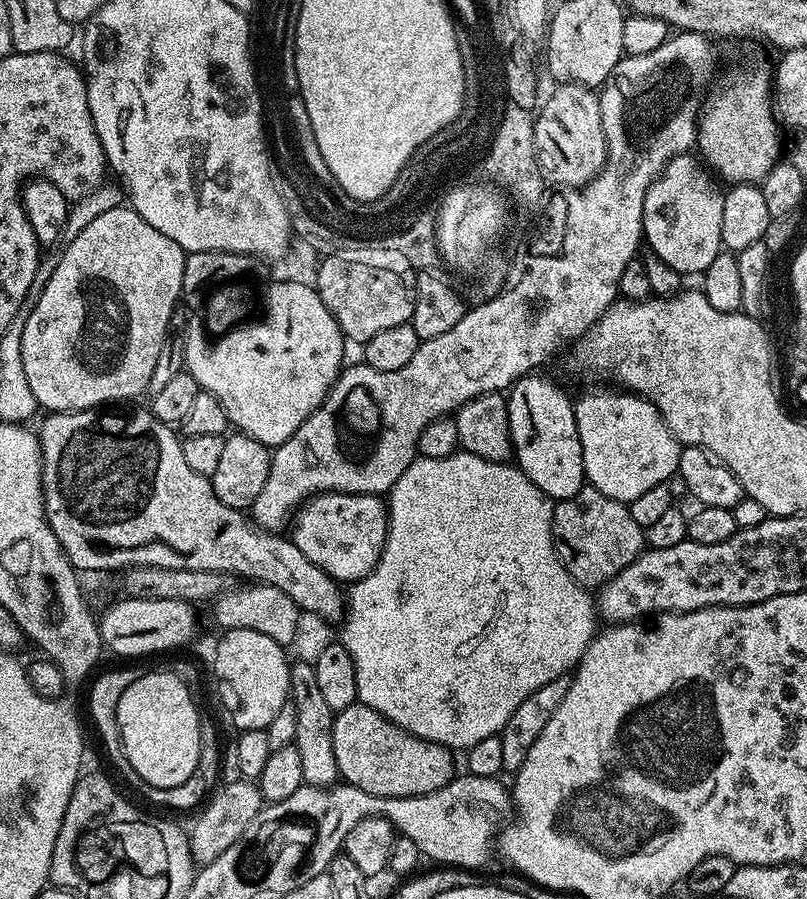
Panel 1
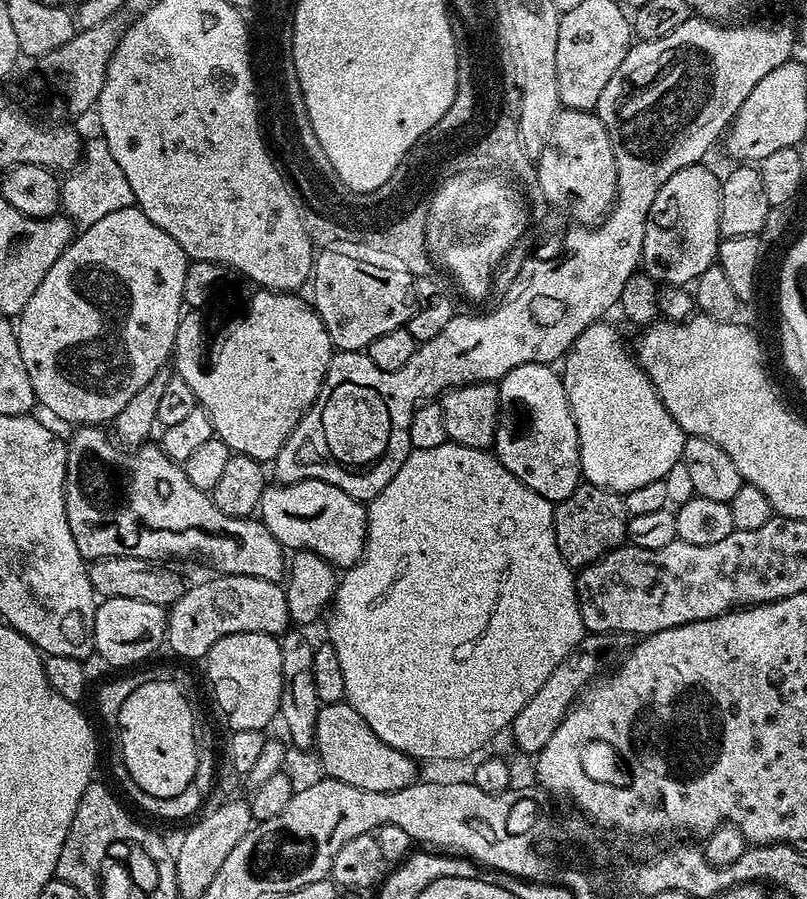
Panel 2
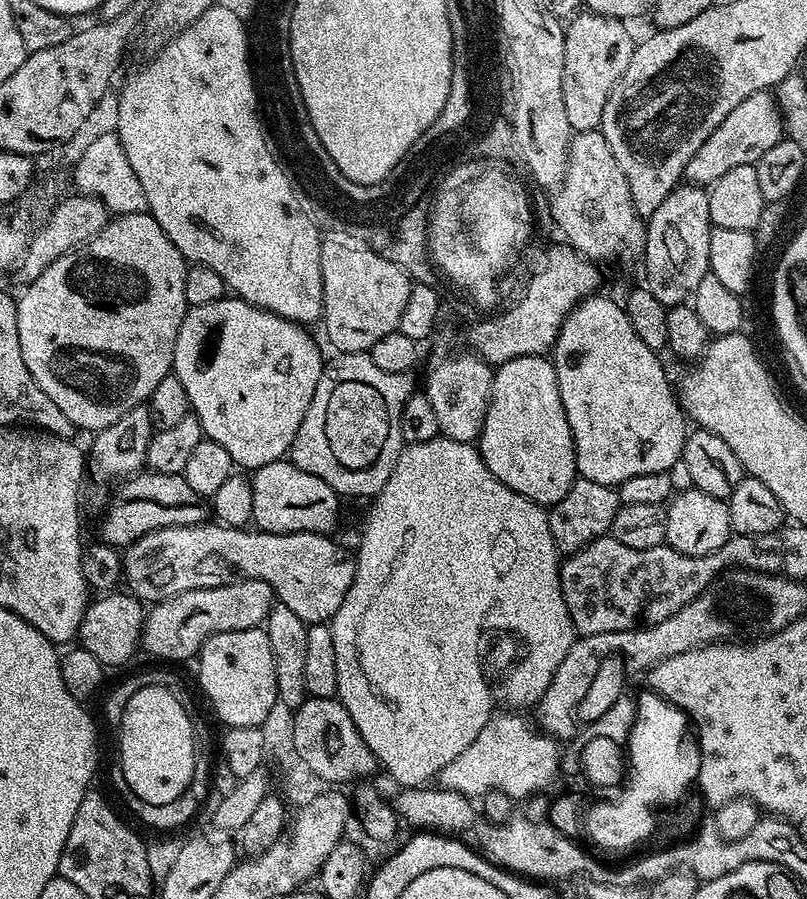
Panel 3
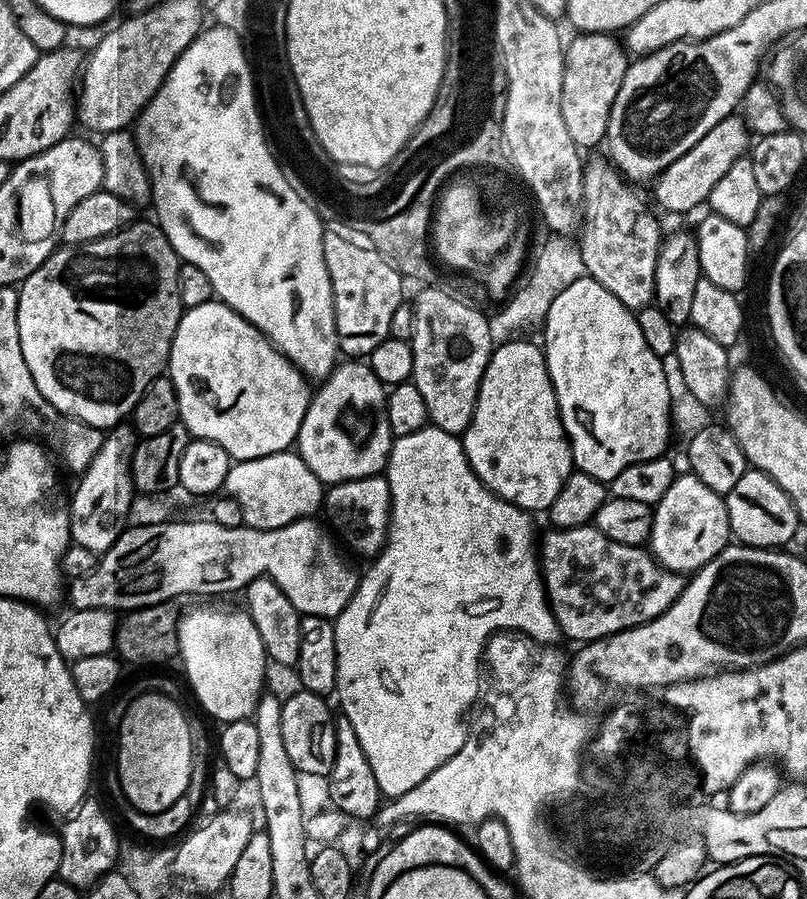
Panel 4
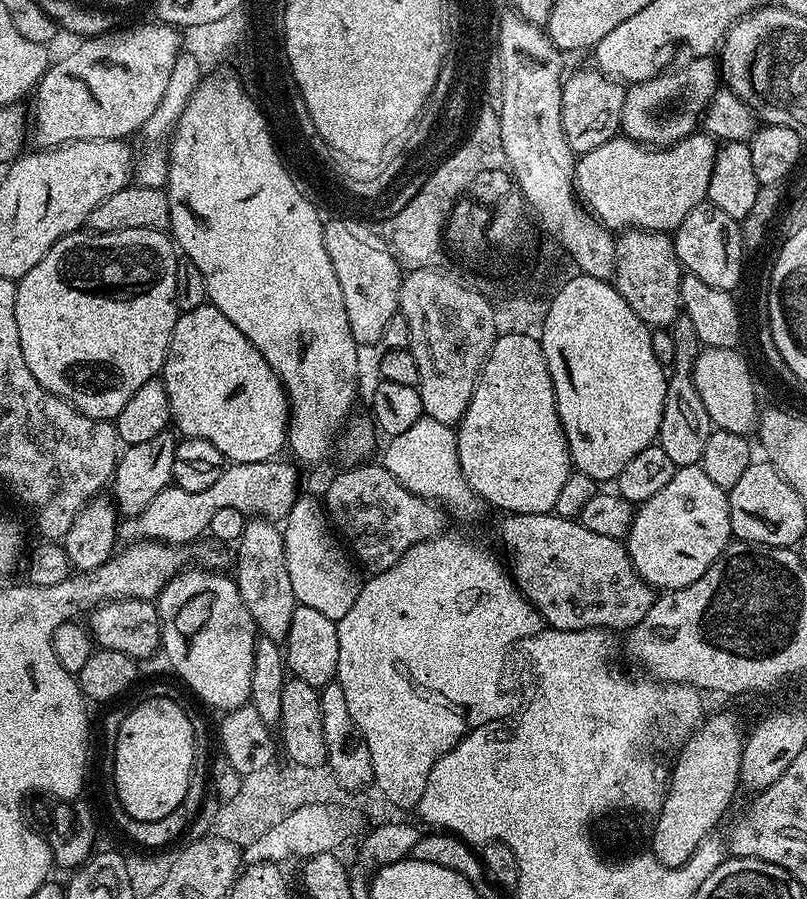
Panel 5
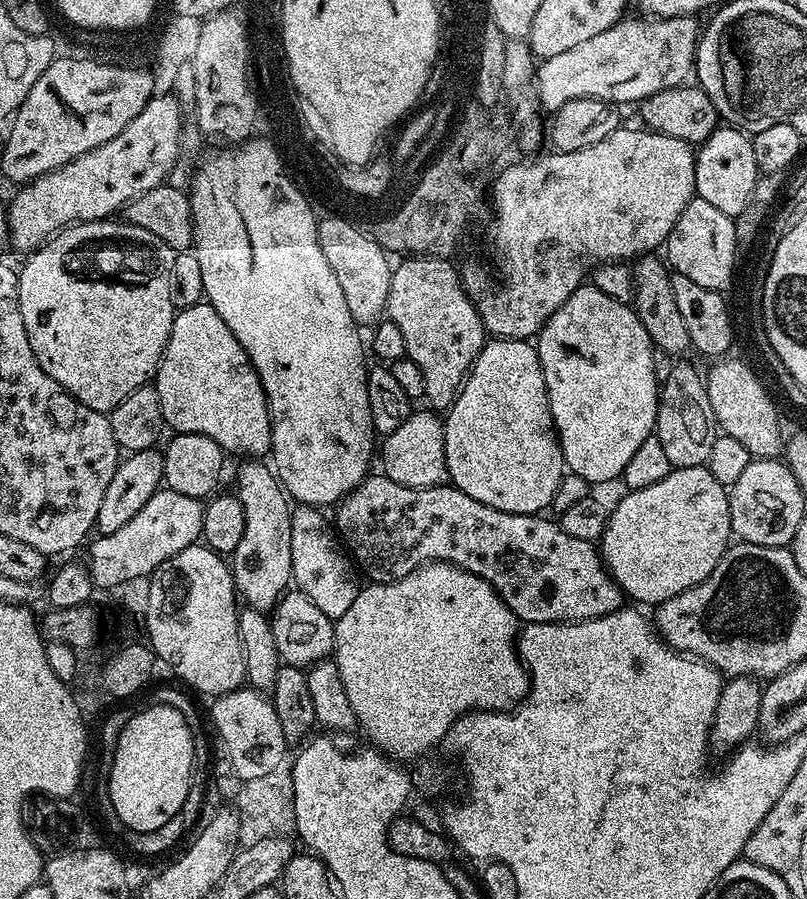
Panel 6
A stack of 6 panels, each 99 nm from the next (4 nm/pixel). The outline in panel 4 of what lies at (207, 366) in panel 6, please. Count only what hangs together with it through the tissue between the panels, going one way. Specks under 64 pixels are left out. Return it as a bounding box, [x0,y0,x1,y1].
[166,298,314,461]

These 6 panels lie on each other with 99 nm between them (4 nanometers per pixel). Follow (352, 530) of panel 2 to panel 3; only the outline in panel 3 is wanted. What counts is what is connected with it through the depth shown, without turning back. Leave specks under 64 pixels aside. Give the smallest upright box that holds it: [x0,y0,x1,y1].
[250,458,341,534]

